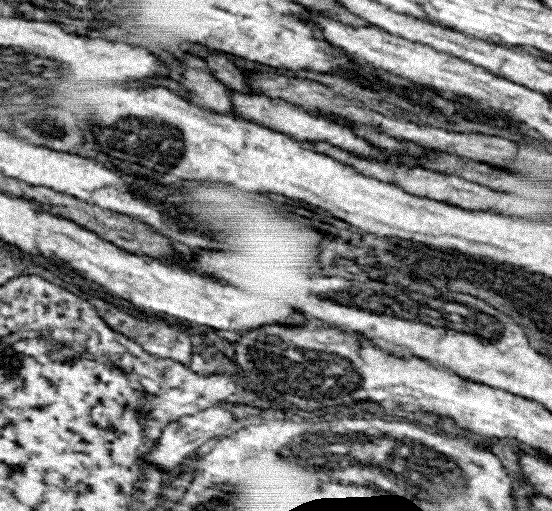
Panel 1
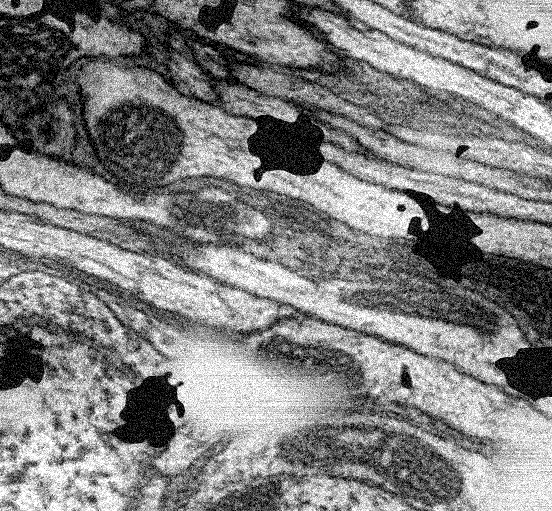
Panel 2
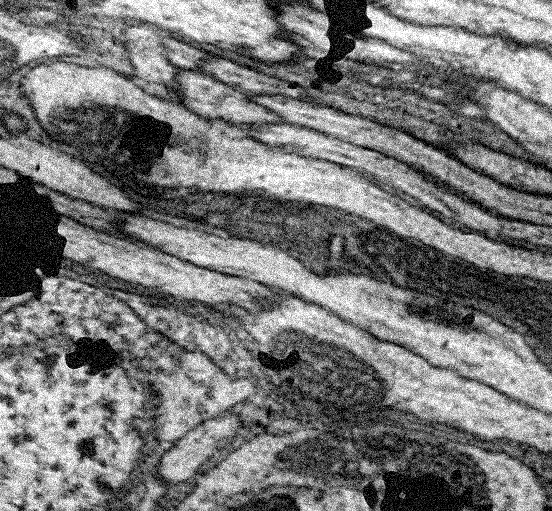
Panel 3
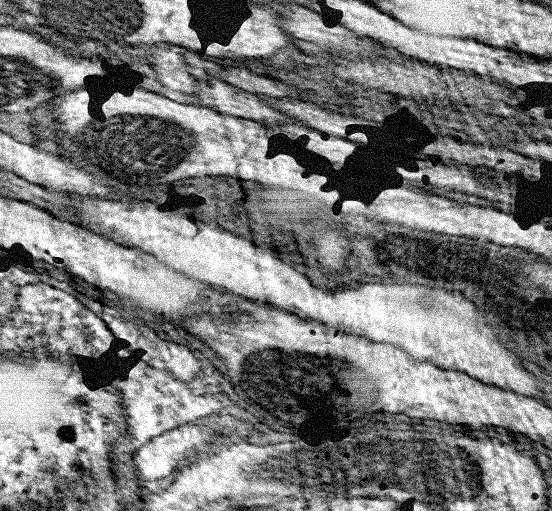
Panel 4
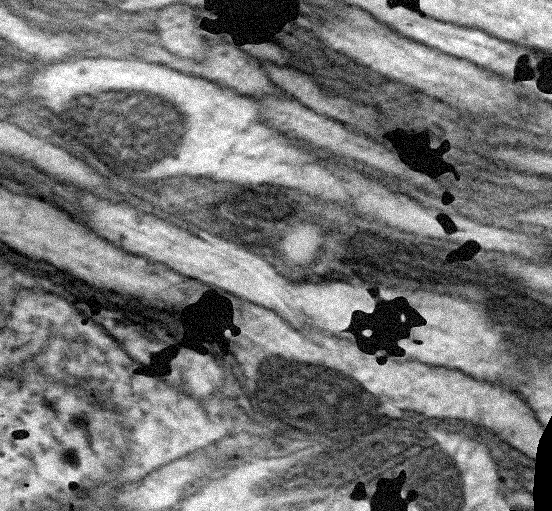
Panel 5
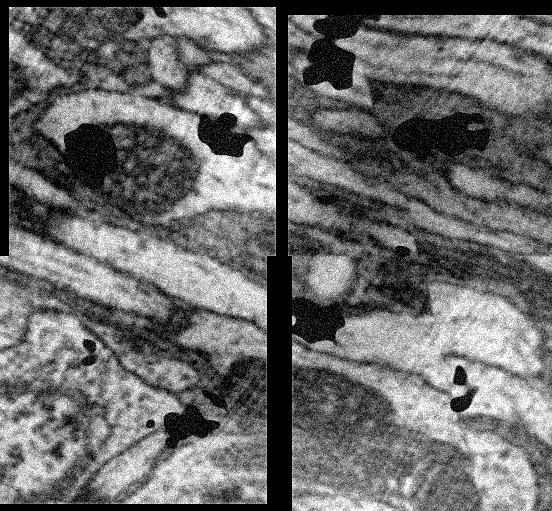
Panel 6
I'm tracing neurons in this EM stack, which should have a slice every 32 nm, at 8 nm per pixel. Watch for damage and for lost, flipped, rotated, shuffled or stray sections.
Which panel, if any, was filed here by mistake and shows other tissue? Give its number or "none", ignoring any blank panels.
none

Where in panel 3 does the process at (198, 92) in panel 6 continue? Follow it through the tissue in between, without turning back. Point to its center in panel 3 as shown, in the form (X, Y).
(200, 91)

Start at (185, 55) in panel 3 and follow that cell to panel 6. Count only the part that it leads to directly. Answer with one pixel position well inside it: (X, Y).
(189, 53)

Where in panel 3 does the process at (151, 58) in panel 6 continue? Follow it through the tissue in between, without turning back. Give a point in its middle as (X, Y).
(142, 41)

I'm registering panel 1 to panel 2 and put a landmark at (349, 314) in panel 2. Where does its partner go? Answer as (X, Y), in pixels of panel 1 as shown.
(347, 315)

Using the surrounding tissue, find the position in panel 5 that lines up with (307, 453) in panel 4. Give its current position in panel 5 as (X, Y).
(329, 454)

